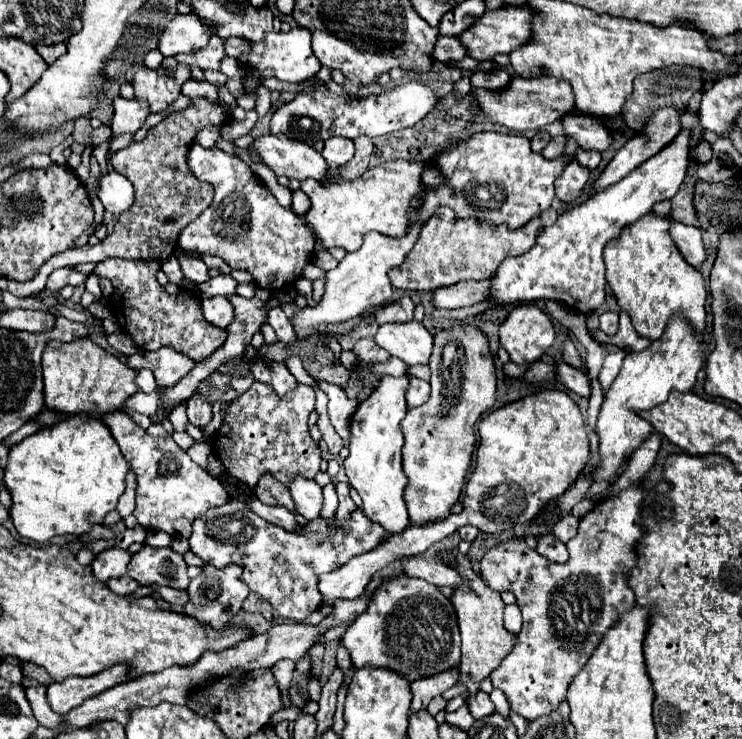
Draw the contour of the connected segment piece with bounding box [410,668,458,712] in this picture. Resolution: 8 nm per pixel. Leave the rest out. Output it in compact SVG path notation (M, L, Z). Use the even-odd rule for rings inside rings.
M450 668L446 672L426 676L422 680L414 680L412 682L412 708L410 710L412 712L424 710L434 696L444 694L456 682L458 682L458 668Z

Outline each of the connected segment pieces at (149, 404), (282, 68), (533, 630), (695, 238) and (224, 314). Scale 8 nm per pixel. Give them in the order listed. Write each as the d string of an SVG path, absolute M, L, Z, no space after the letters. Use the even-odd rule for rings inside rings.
M136 392L128 402L124 410L136 410L142 412L146 416L152 416L154 412L158 412L160 408L160 394L152 392L152 394L144 394L144 392Z
M294 26L290 32L270 32L262 42L254 42L252 50L248 54L244 54L240 58L242 64L246 64L248 68L258 68L262 72L264 78L278 78L284 82L304 82L312 76L318 74L320 70L320 62L314 56L312 48L310 48L310 32L306 32L306 28Z
M636 482L628 490L622 490L616 496L596 502L594 508L580 518L578 534L570 542L566 542L570 558L564 564L554 564L546 560L536 550L528 548L524 538L512 538L486 550L480 562L482 580L496 592L512 592L524 618L516 644L506 656L508 664L500 664L490 674L490 678L494 688L500 688L506 694L512 710L526 720L534 720L558 708L560 700L566 698L566 688L570 686L572 676L576 676L584 668L602 634L618 622L618 616L622 612L632 608L634 592L628 586L628 576L630 570L636 566L636 544L644 534L640 514L642 500L642 484Z
M672 222L670 234L672 234L678 250L686 258L686 262L694 268L700 268L706 260L706 252L704 252L704 244L702 244L702 232L694 226Z
M212 296L212 298L202 298L202 314L206 322L218 326L218 328L228 328L228 324L234 320L234 308L224 296Z

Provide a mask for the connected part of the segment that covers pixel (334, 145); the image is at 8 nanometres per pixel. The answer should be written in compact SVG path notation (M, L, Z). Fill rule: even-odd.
M330 138L324 142L324 148L320 152L326 160L328 166L344 166L348 160L354 156L354 142L352 140L342 140L342 138Z

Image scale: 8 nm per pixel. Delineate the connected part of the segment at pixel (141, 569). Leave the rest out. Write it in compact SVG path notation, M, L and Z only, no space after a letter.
M142 546L128 564L128 574L140 586L170 586L186 590L190 578L186 576L186 562L170 548Z

